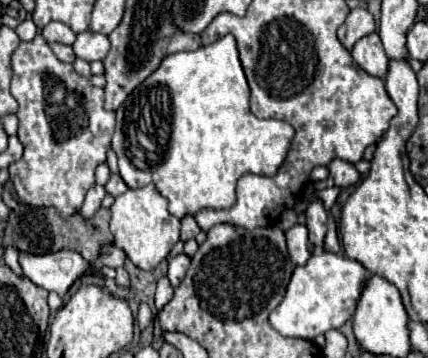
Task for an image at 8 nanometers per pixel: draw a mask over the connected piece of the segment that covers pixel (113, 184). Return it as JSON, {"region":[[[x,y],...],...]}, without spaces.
{"region":[[[112,172],[112,174],[110,174],[110,180],[108,180],[108,184],[106,184],[106,192],[112,194],[112,196],[118,196],[118,194],[122,194],[122,192],[126,192],[126,190],[128,190],[128,186],[124,184],[122,176],[116,174],[116,172]]]}

